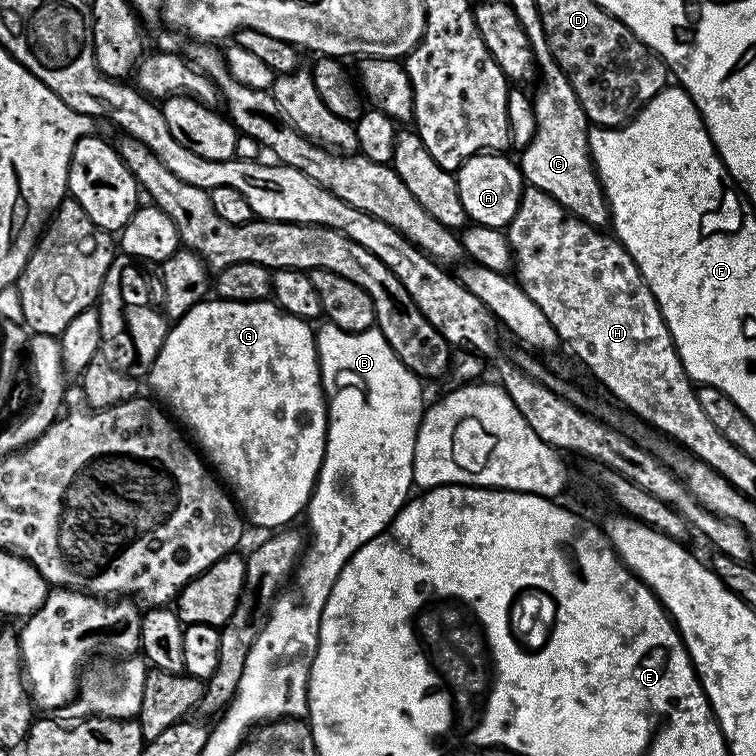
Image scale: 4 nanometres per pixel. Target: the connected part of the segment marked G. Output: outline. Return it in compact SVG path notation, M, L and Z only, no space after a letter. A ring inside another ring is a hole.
M219 298L201 300L173 324L176 325L167 329L164 344L158 349L152 369L148 371L147 383L152 383L153 390L157 392L155 395L177 417L180 415L184 419L183 427L189 433L192 431L200 439L199 451L206 457L207 463L218 473L219 479L230 489L235 503L239 505L243 515L249 521L252 519L258 527L268 528L264 530L280 530L291 525L292 519L299 512L301 515L308 507L308 498L312 494L312 489L316 487L316 478L320 472L320 461L324 458L323 445L328 433L328 406L324 387L320 381L320 359L316 357L316 332L313 325L302 318L291 316L289 312L283 312L271 299L258 302L230 302Z

